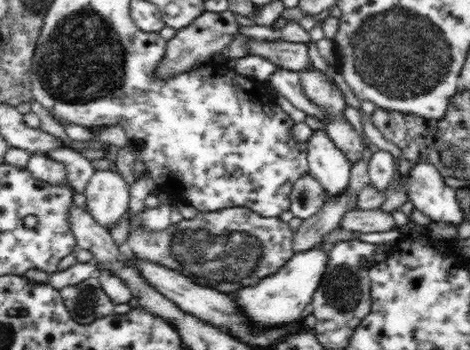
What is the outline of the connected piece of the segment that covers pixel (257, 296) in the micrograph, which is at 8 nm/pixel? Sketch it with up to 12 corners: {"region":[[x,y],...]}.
{"region":[[323,245],[233,293],[255,326],[290,324],[328,269]]}

